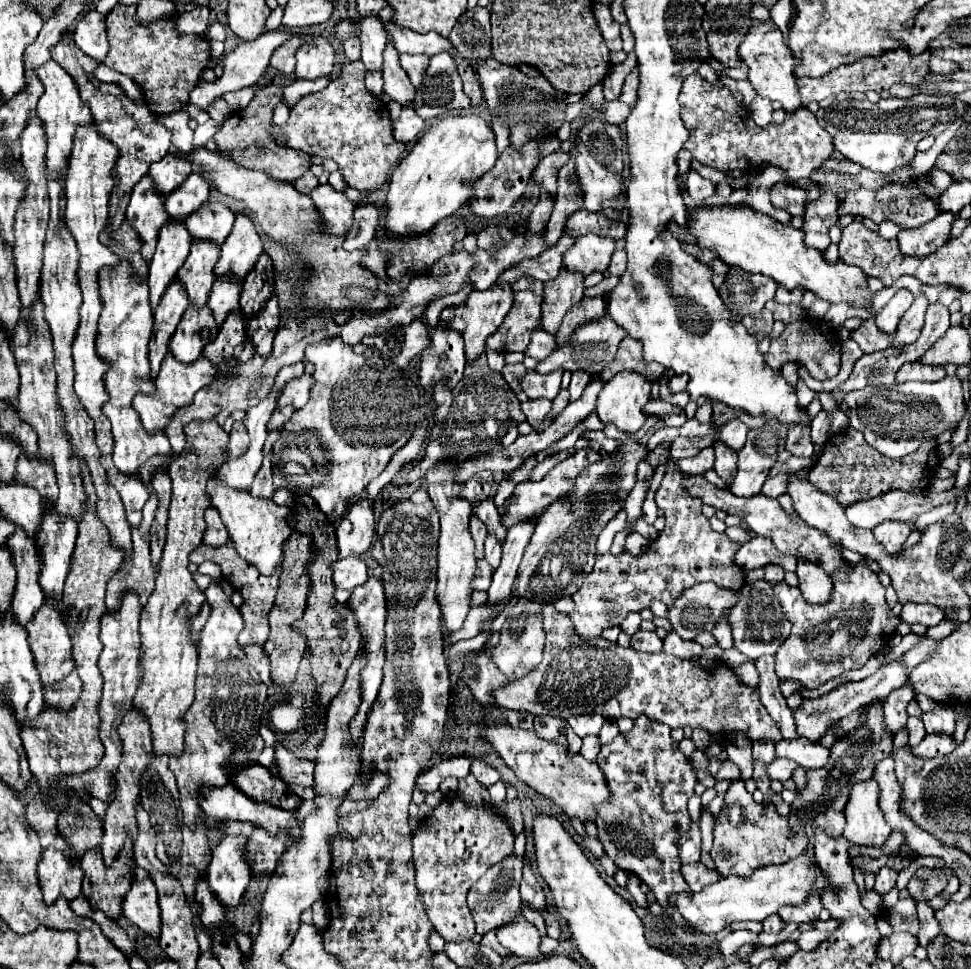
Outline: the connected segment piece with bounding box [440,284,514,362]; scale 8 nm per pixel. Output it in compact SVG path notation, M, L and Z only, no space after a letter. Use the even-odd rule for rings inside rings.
M508 284L506 286L492 286L484 292L478 292L478 290L470 292L466 304L456 306L456 308L446 308L440 314L442 328L450 328L450 330L456 330L462 334L464 348L466 348L466 362L474 362L484 352L486 338L492 336L502 326L502 320L506 318L508 310L512 308L512 300L514 300L514 292Z

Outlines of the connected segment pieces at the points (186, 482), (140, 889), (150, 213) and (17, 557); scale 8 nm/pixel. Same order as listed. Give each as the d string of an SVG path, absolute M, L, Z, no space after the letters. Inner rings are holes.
M196 420L184 428L186 446L170 464L168 474L172 478L172 502L168 516L168 536L164 554L158 566L156 588L140 614L142 636L142 668L144 678L134 696L134 710L138 710L150 724L152 744L156 756L182 756L184 752L184 714L194 702L196 680L196 648L186 640L186 616L198 614L204 594L188 572L188 556L202 542L204 512L210 506L206 496L206 484L214 476L216 468L226 460L228 434L214 420Z
M134 868L132 888L126 894L126 900L122 902L122 910L124 910L124 916L132 924L136 924L142 932L146 932L152 938L160 936L162 920L160 920L158 894L146 870Z
M144 176L130 194L126 222L136 230L138 238L142 240L140 256L146 262L152 260L160 228L166 226L168 218L170 216L164 210L164 200L158 200L158 196L154 196L154 188L150 188L150 178Z
M16 528L6 546L16 568L16 588L10 612L14 614L14 622L24 628L44 604L42 588L38 588L38 556L34 556L34 540L26 540L22 528Z

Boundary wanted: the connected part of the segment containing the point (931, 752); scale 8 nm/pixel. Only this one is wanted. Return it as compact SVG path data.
M926 734L924 740L918 746L912 746L912 752L918 752L920 758L934 758L934 756L946 756L954 750L954 740L950 736L942 736L942 734Z

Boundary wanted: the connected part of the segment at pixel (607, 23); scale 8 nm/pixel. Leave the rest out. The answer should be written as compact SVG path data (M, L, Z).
M596 6L596 8L594 8L594 16L598 16L598 26L600 26L600 32L602 32L602 36L604 36L606 46L608 46L612 52L622 50L620 24L612 18L610 8L608 8L608 6Z

